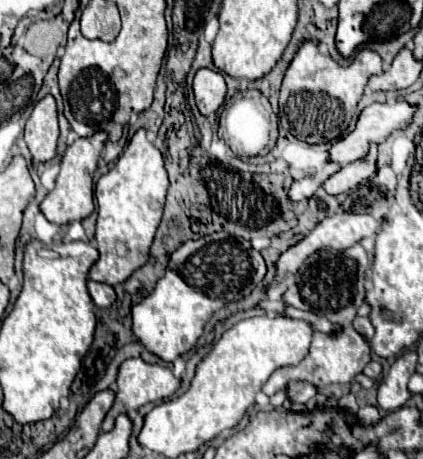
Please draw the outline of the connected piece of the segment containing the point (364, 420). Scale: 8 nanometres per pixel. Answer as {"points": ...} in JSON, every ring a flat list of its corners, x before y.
{"points":[[363,406,363,408,359,408,359,412,357,412,357,420,359,420,361,424,367,424,367,426,375,424,379,418,381,418,381,416,379,416,379,410,377,410,375,406]]}

